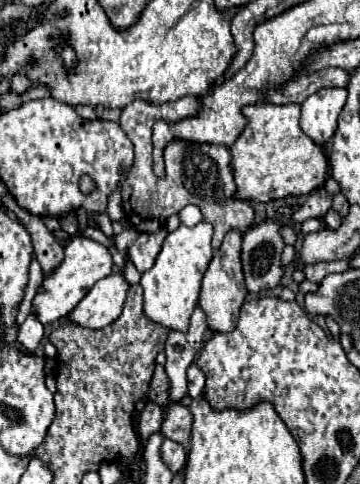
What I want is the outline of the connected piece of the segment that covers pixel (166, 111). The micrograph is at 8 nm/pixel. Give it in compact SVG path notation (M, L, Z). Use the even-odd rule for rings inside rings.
M187 95L171 103L163 105L149 105L141 101L133 101L121 111L121 129L127 133L135 147L135 161L133 169L129 171L123 189L121 189L121 205L125 211L127 223L137 233L159 233L161 227L167 223L171 215L177 215L185 205L197 205L203 213L203 219L213 225L213 249L217 251L221 247L223 235L237 227L239 231L247 231L253 223L253 209L247 201L233 199L235 183L231 175L231 153L227 153L225 145L215 143L189 143L183 139L173 139L165 147L165 175L157 177L153 173L153 125L155 121L167 121L177 123L187 117L195 117L201 113L201 97L199 95Z

